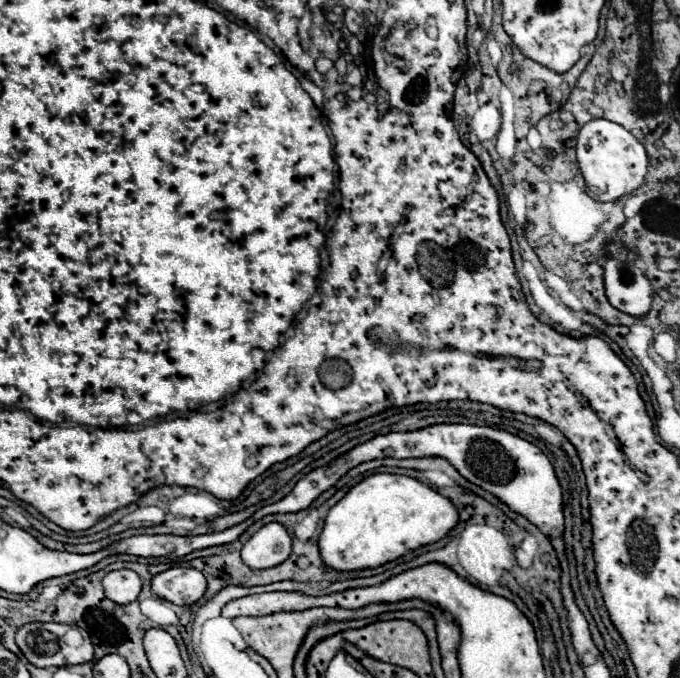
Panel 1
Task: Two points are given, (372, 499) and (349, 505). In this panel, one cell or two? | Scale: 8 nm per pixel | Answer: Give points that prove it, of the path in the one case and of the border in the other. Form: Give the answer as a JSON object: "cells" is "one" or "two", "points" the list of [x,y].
{"cells":"one","points":[[361,504]]}

